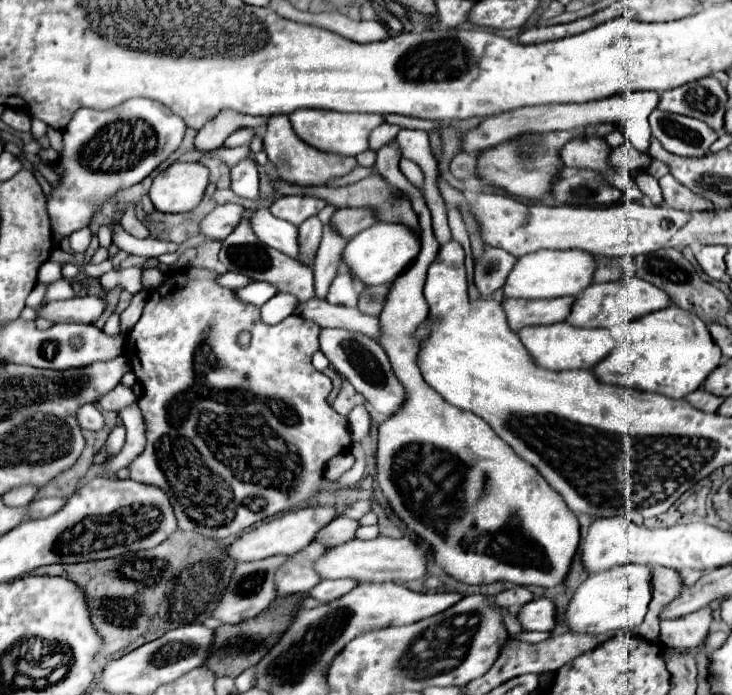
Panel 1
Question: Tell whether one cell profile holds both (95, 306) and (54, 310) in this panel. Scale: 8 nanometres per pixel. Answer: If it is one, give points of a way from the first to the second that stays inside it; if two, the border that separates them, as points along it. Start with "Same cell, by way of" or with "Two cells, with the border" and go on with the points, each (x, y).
Same cell, by way of (74, 311)

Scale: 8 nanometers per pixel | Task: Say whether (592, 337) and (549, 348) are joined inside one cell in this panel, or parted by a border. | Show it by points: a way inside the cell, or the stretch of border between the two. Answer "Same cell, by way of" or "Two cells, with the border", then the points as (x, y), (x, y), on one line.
Same cell, by way of (579, 339)

